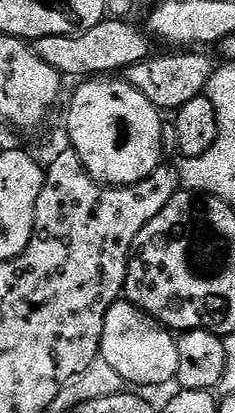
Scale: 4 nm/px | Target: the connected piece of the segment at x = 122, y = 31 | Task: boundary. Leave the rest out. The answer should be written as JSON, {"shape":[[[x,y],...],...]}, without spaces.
{"shape":[[[105,17],[104,21],[94,24],[94,28],[83,30],[80,34],[42,36],[35,39],[34,49],[58,73],[67,77],[69,74],[75,80],[84,80],[89,76],[112,76],[127,71],[129,66],[138,64],[153,53],[153,39],[134,23],[112,17]]]}

